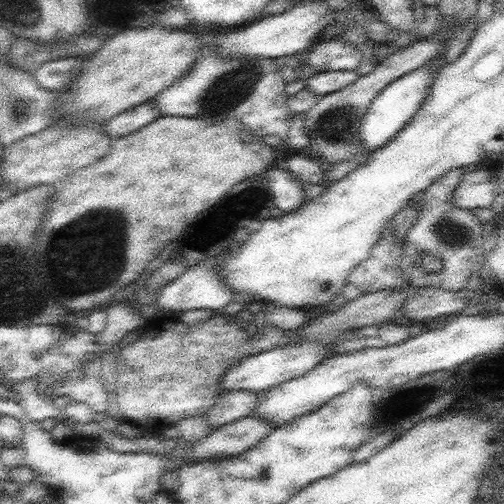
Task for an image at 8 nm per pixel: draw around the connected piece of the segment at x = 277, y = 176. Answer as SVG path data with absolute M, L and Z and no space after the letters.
M274 164L266 171L266 175L274 193L275 207L284 214L300 209L307 202L302 183L289 168L284 170L284 167L279 168Z

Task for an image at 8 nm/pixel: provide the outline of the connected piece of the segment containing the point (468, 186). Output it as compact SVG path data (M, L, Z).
M485 165L463 176L458 188L454 190L452 202L464 210L489 208L495 202L497 190L497 177L491 175L491 166Z

